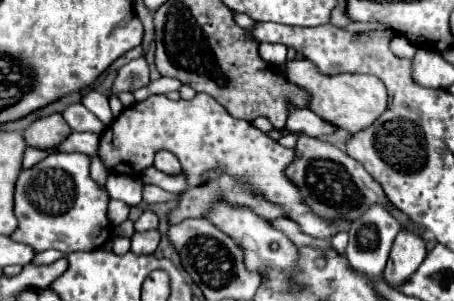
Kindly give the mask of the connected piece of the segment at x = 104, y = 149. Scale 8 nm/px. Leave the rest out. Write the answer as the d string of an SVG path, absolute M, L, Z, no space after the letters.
M197 93L191 100L173 101L166 95L152 95L142 103L134 103L124 109L110 127L100 135L98 157L110 173L140 173L150 167L154 153L160 149L172 151L180 163L182 171L188 175L188 185L196 187L202 183L202 173L214 167L226 167L228 175L242 181L252 181L250 185L260 189L270 201L282 205L290 219L300 223L302 231L312 237L330 239L338 231L348 229L348 221L336 221L334 225L316 217L302 201L300 191L284 175L284 169L294 159L294 151L278 145L262 131L254 129L248 121L240 121L228 115L228 111L210 95Z

